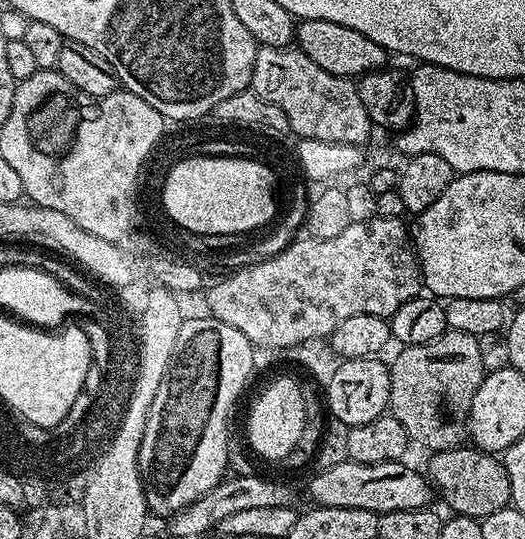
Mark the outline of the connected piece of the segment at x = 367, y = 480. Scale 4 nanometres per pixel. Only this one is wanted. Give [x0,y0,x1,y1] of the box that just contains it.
[310,459,432,513]

